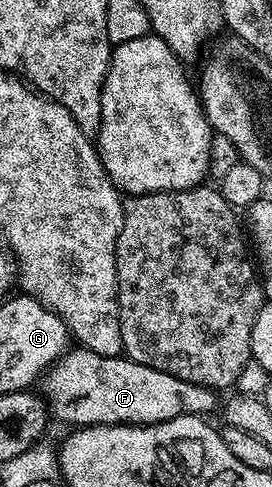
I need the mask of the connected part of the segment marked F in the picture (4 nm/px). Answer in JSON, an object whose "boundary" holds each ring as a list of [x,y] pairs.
{"boundary":[[[83,346],[73,347],[59,356],[49,366],[42,377],[44,384],[43,399],[53,417],[56,416],[68,426],[91,426],[94,424],[157,424],[173,420],[179,416],[203,417],[216,404],[217,393],[200,384],[191,384],[182,378],[174,378],[174,374],[166,374],[162,370],[154,370],[150,366],[142,366],[138,362],[119,356],[103,356],[91,352]]]}

